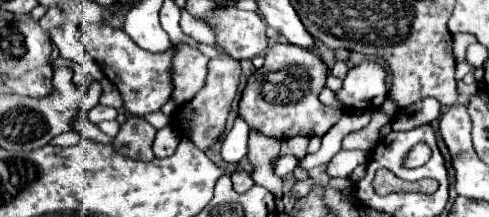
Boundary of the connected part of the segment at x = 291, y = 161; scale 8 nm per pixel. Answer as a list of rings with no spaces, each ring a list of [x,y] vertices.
[[[284,155],[284,157],[278,157],[276,167],[274,167],[274,173],[278,173],[278,175],[282,177],[282,175],[286,175],[286,173],[294,171],[294,169],[296,169],[296,165],[298,165],[298,159],[296,159],[294,155]]]

